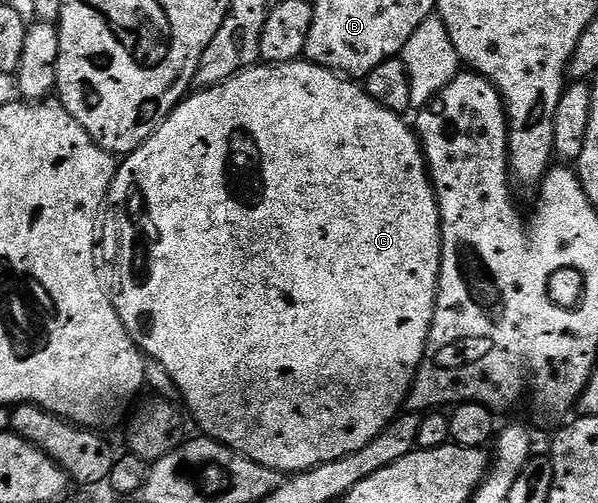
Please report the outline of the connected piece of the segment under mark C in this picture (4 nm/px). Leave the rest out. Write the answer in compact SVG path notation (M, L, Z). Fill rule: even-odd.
M301 59L301 60L299 60L299 61L287 61L287 62L286 62L286 63L282 63L282 64L281 64L281 65L270 65L270 64L267 64L267 63L257 63L257 64L255 64L255 65L253 65L253 66L252 66L252 68L251 68L251 69L243 69L243 71L242 71L242 72L241 72L241 73L239 73L239 74L238 74L238 75L234 75L234 76L233 76L233 77L231 77L231 78L230 78L230 79L226 79L226 80L225 80L225 81L223 81L223 83L221 83L221 85L215 85L215 86L214 86L214 87L210 87L210 88L209 88L209 89L201 89L201 90L199 90L199 91L196 91L196 92L193 92L193 93L192 93L192 94L191 94L191 95L188 95L188 96L185 96L185 98L184 98L184 100L183 100L183 101L181 101L181 102L180 102L180 104L179 104L179 105L177 105L177 107L176 107L176 109L175 109L175 110L174 110L174 111L173 111L173 113L172 113L172 114L170 114L170 116L169 116L169 117L168 117L168 118L167 118L167 119L166 119L166 120L165 120L165 121L164 121L164 122L162 122L162 124L161 124L161 125L160 125L160 126L159 126L159 127L157 127L157 129L156 129L156 130L155 130L155 131L154 131L154 135L150 135L150 139L146 139L146 143L142 143L142 144L141 144L141 145L139 145L139 147L138 147L138 148L137 148L137 149L135 149L135 151L133 151L133 152L132 152L132 153L129 153L129 154L127 154L127 156L125 156L125 157L124 157L124 158L123 158L123 160L121 160L121 161L120 161L120 162L119 162L119 165L118 165L118 168L117 168L117 170L116 170L116 177L115 177L115 178L114 178L114 179L113 179L113 180L112 180L112 193L113 193L113 194L117 194L117 195L119 195L119 196L125 196L125 195L130 195L130 196L132 196L132 197L133 197L133 198L135 198L135 199L137 199L137 200L139 200L139 203L140 203L140 211L139 211L139 214L140 214L140 218L141 218L141 219L142 219L142 223L146 223L146 227L150 227L150 231L151 231L151 232L152 232L152 233L153 233L153 234L154 234L154 244L152 244L152 269L151 269L151 270L150 270L150 284L149 284L149 285L148 285L148 286L147 286L147 287L145 287L145 288L144 288L144 289L137 289L137 290L136 290L136 292L135 292L135 293L126 293L126 294L125 294L125 295L124 295L124 299L123 299L123 300L122 300L122 301L119 301L119 302L117 302L117 305L116 305L116 306L117 306L117 309L119 309L119 310L120 310L120 312L121 312L121 314L122 314L122 316L123 316L123 318L124 318L124 324L125 324L125 325L126 325L126 326L127 326L127 328L128 328L128 329L129 329L129 332L132 332L132 333L139 333L139 332L138 332L138 331L144 331L144 330L146 330L146 329L147 329L147 327L148 327L148 335L146 335L146 336L144 336L144 337L142 337L142 336L141 336L141 337L140 337L140 338L139 338L139 341L138 341L138 344L139 344L139 346L140 346L140 348L141 348L141 350L144 350L144 351L146 351L146 353L147 353L147 356L148 356L148 357L149 357L149 358L152 358L152 359L154 359L154 360L155 360L155 361L157 361L157 362L158 362L158 363L162 363L162 367L166 367L166 371L170 371L170 379L174 379L174 383L175 383L175 384L176 384L176 392L177 392L177 394L179 394L179 396L180 396L180 397L181 397L181 398L182 398L182 397L183 397L183 396L184 396L184 401L185 401L185 403L186 403L186 404L188 404L188 409L189 409L189 411L190 411L190 412L192 412L192 413L193 413L193 415L194 415L194 416L196 416L196 421L197 421L197 423L198 423L198 424L200 424L200 425L201 425L201 427L202 427L202 428L204 428L204 429L205 429L205 431L203 431L203 432L204 432L204 433L205 433L205 434L207 434L207 436L208 436L208 437L209 437L209 438L215 438L215 439L216 439L216 440L217 440L217 441L219 441L219 442L220 442L220 443L221 443L221 444L223 444L223 445L226 445L226 446L228 446L228 447L229 447L229 448L231 448L231 449L235 449L235 450L236 450L236 451L237 451L237 452L239 452L239 453L243 453L243 454L244 454L244 455L245 455L245 456L247 456L247 457L248 457L248 458L249 458L249 459L250 459L250 460L252 460L252 461L256 461L256 462L257 462L257 463L258 463L258 464L262 464L262 465L265 465L265 466L266 466L266 467L268 467L268 468L272 468L272 469L278 469L278 470L281 470L281 471L283 471L283 472L284 472L284 473L285 473L285 474L288 474L288 475L295 475L295 474L297 474L297 473L299 473L299 472L301 472L301 471L303 471L303 470L305 470L305 469L315 469L315 468L316 468L316 466L317 466L317 465L324 465L324 464L326 464L326 463L327 463L327 462L328 462L328 461L333 461L333 460L334 460L334 459L338 459L338 458L339 458L339 457L345 457L345 455L346 455L346 454L347 454L347 453L353 453L353 452L354 452L354 451L358 451L358 450L359 450L359 449L361 449L361 448L362 448L362 447L366 447L366 443L370 443L370 442L371 442L371 441L372 441L372 440L373 440L373 439L375 439L375 438L376 438L376 437L377 437L377 436L378 436L378 434L379 434L379 433L380 433L380 432L381 432L381 431L382 431L382 430L383 430L383 429L385 429L385 428L386 428L386 427L387 427L387 426L388 426L388 424L389 424L389 423L391 423L391 421L392 421L392 418L393 418L393 417L395 417L395 416L397 416L397 414L399 414L399 413L400 413L400 412L401 412L401 409L402 409L402 406L403 406L403 405L404 405L404 404L405 404L405 401L406 401L406 398L407 398L407 396L408 396L408 394L409 394L409 392L410 392L410 390L411 390L411 388L412 388L412 383L413 383L413 380L414 380L414 378L415 378L415 375L416 375L416 371L417 371L417 369L419 369L419 368L420 368L420 361L421 361L421 359L422 359L422 358L424 358L424 349L425 349L425 348L426 348L426 346L427 346L427 345L428 345L428 333L429 333L429 331L431 331L431 329L432 329L432 320L433 320L433 319L434 319L434 311L435 311L435 310L436 310L436 288L437 288L437 287L438 287L438 283L439 283L439 282L440 282L440 246L441 246L441 244L442 244L442 238L441 238L441 235L440 235L440 205L439 205L439 203L437 203L437 202L436 202L436 190L435 190L435 189L433 189L433 187L432 187L432 179L431 179L431 177L429 177L429 175L428 175L428 171L427 171L427 168L426 168L426 162L425 162L425 160L424 160L424 150L423 150L423 148L422 148L422 146L421 146L421 143L420 143L420 138L419 138L419 137L417 137L417 136L416 136L416 134L415 134L415 132L414 132L414 129L413 129L413 126L412 126L412 125L411 125L411 124L409 124L409 122L408 122L408 125L407 125L407 123L406 123L406 122L404 122L404 120L405 120L405 118L404 118L404 117L403 117L403 116L401 116L401 114L399 114L399 113L395 113L395 112L394 112L394 111L390 111L390 110L389 110L389 109L387 109L387 108L386 108L386 107L382 107L382 106L381 106L381 105L379 105L379 104L378 104L378 103L374 103L374 99L370 99L370 95L369 95L369 94L368 94L368 90L367 90L367 88L365 88L365 86L364 86L364 85L363 85L363 84L360 84L360 83L357 83L357 82L356 82L356 81L355 81L355 80L352 80L352 79L349 79L349 78L347 78L347 77L345 77L345 76L343 76L343 75L341 75L341 74L339 74L339 73L335 73L335 72L334 72L334 70L332 70L332 69L327 69L327 68L326 68L326 67L322 67L322 66L321 66L321 65L316 65L316 64L314 64L314 63L313 63L313 61L310 61L310 60L307 60L307 59Z

